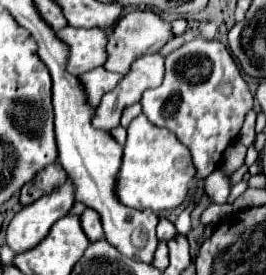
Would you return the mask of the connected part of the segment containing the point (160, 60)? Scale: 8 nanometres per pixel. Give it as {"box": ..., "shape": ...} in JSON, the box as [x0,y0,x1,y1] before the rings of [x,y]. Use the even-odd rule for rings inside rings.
{"box":[94,56,164,130],"shape":[[[146,56],[138,58],[134,66],[130,68],[130,74],[114,88],[106,98],[102,98],[96,116],[94,126],[102,130],[112,130],[120,124],[122,110],[126,106],[132,106],[140,102],[142,92],[154,86],[160,86],[164,78],[164,56]]]}

